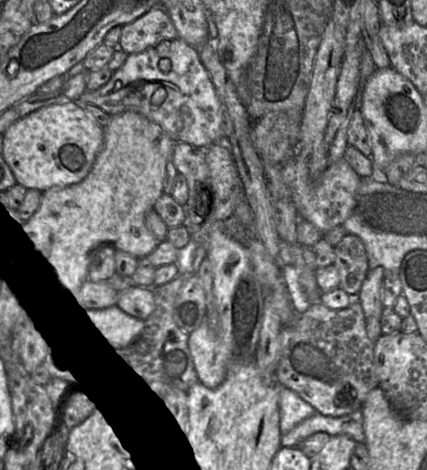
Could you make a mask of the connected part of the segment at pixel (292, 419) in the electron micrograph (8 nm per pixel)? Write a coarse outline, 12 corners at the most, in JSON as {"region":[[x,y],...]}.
{"region":[[280,385],[279,429],[284,435],[315,409]]}

